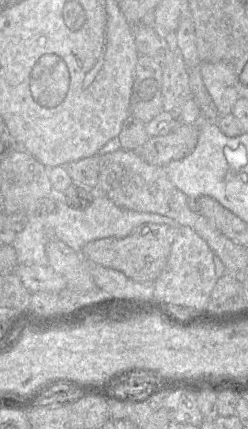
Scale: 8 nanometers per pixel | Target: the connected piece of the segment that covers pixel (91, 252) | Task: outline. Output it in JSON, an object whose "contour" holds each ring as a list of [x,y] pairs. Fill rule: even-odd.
{"contour":[[[144,223],[123,238],[107,237],[87,243],[81,251],[85,260],[123,272],[139,282],[154,282],[166,265],[177,229],[167,224]]]}

